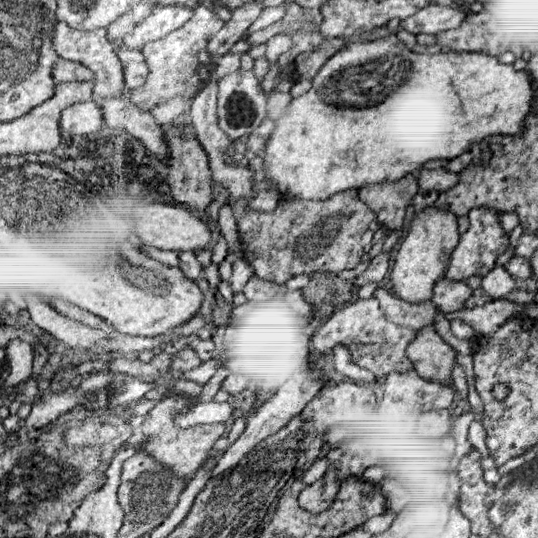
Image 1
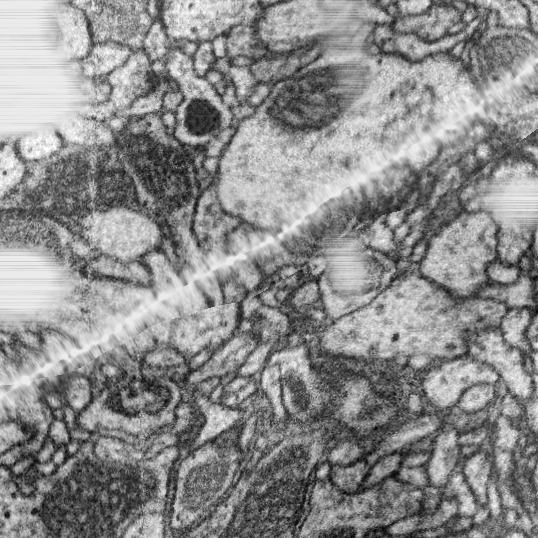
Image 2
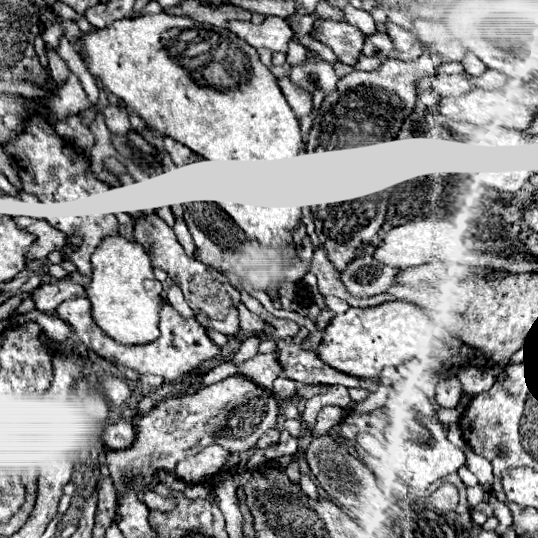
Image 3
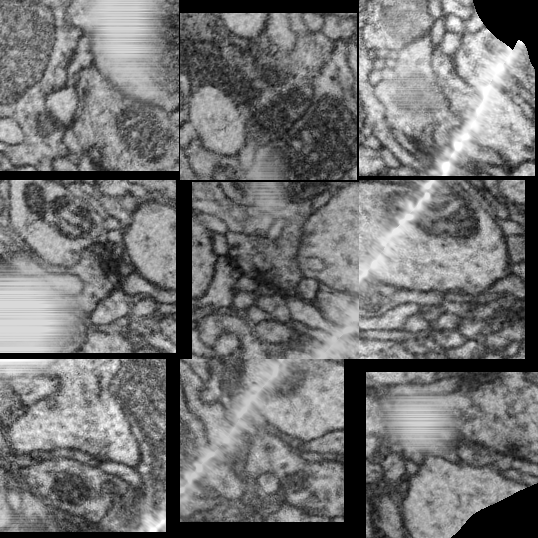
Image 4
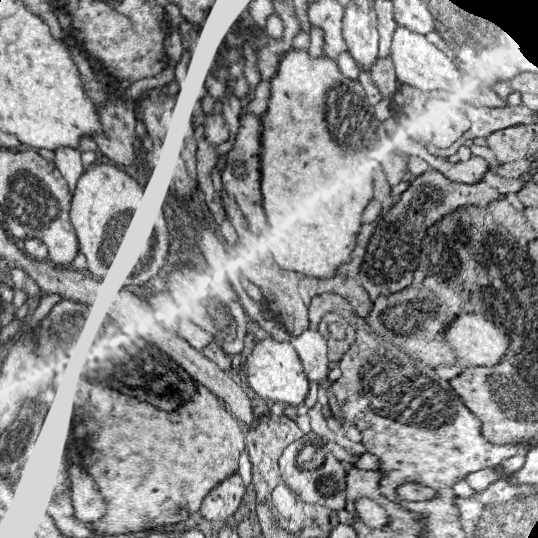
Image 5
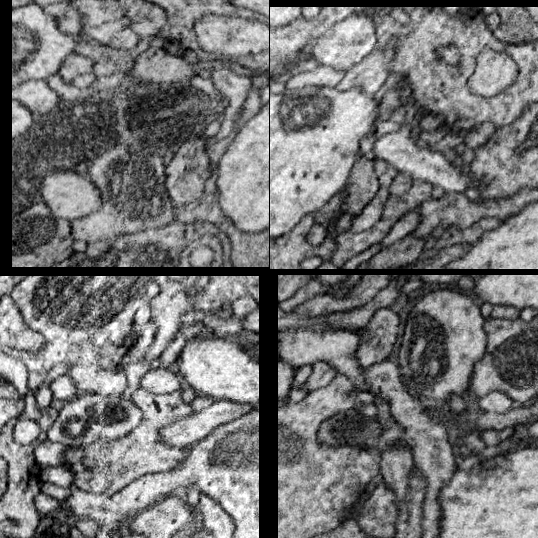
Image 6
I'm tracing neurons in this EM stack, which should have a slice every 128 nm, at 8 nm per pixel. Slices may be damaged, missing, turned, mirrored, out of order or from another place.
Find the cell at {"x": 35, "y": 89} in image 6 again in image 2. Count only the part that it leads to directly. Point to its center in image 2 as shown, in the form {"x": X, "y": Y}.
{"x": 75, "y": 130}

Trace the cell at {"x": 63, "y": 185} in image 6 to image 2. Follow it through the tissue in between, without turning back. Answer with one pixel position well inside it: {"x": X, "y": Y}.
{"x": 126, "y": 235}

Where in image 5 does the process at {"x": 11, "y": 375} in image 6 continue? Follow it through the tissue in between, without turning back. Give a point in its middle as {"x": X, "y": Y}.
{"x": 478, "y": 479}

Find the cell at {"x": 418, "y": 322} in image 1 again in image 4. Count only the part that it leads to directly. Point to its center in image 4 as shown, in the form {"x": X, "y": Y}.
{"x": 391, "y": 526}

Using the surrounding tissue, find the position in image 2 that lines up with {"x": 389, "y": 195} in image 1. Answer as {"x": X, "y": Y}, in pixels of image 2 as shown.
{"x": 377, "y": 194}

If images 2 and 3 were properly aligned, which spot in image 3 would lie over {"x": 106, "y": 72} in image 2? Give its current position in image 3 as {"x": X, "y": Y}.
{"x": 421, "y": 45}

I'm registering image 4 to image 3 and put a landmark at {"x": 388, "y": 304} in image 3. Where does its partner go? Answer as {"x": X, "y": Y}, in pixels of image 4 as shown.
{"x": 199, "y": 191}

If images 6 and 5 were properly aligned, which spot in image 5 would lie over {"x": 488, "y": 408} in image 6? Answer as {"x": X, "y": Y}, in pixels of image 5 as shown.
{"x": 32, "y": 253}

